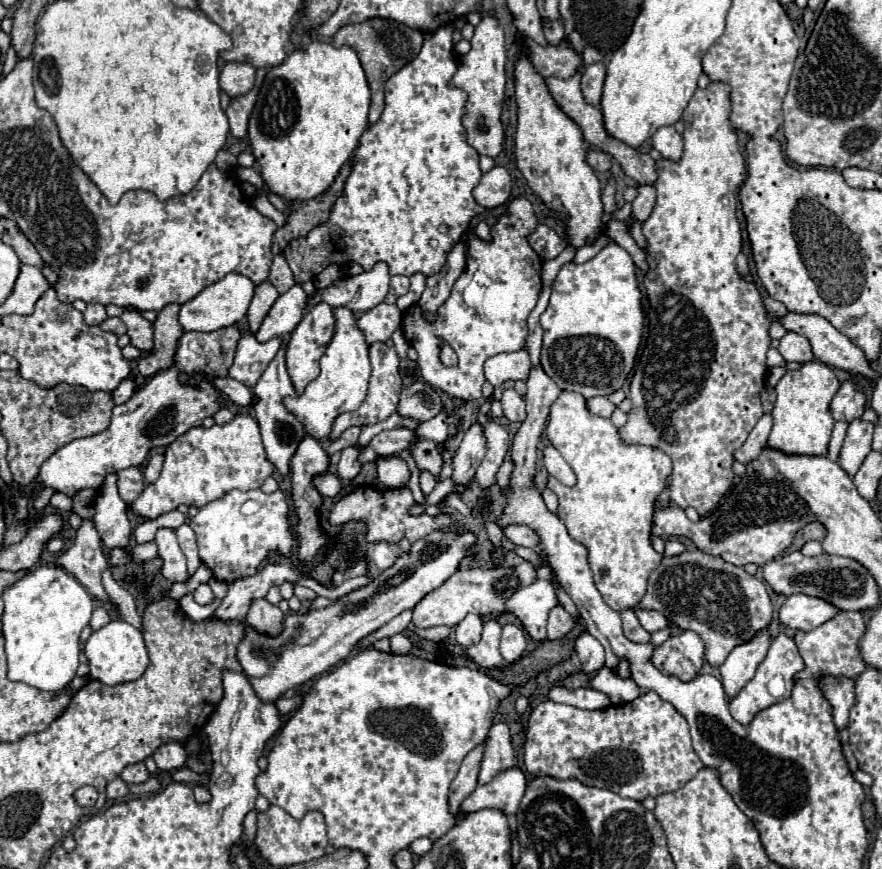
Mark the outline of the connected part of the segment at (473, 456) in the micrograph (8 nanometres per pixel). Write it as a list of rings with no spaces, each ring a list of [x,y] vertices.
[[[474,422],[472,428],[464,434],[464,440],[452,458],[452,462],[454,462],[452,482],[456,486],[468,486],[470,480],[474,480],[476,468],[480,466],[484,452],[486,452],[486,440],[480,432],[480,426]]]

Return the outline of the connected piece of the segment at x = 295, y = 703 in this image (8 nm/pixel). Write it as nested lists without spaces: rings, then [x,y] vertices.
[[[296,694],[296,696],[290,698],[290,700],[286,700],[286,698],[278,698],[278,700],[276,700],[276,708],[280,710],[282,716],[288,716],[288,714],[290,714],[292,710],[296,710],[300,704],[302,704],[302,694]]]

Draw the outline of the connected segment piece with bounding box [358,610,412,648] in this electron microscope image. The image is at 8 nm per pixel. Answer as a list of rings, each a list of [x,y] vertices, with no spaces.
[[[410,610],[402,612],[400,616],[396,616],[394,620],[390,620],[386,626],[382,626],[382,628],[378,628],[376,632],[372,632],[370,636],[362,638],[362,640],[358,642],[358,648],[368,648],[368,646],[372,646],[376,640],[380,640],[380,638],[390,638],[390,636],[406,630],[406,626],[410,624],[410,620],[412,620],[412,612],[410,612]]]

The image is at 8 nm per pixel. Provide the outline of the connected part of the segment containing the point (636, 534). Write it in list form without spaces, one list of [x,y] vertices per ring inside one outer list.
[[[560,392],[560,396],[554,400],[548,416],[546,436],[550,444],[570,464],[570,468],[578,478],[574,488],[558,484],[558,480],[552,476],[548,478],[548,488],[552,488],[560,500],[558,506],[560,520],[566,524],[574,540],[588,546],[588,562],[594,572],[594,582],[598,592],[604,596],[606,604],[614,610],[634,608],[646,594],[646,582],[650,572],[662,560],[662,554],[654,552],[650,544],[650,530],[652,530],[654,502],[658,494],[664,490],[666,478],[672,474],[672,460],[656,448],[622,444],[616,426],[610,420],[592,414],[586,406],[586,398],[578,392]]]

